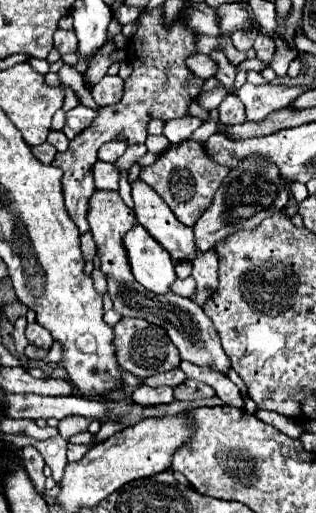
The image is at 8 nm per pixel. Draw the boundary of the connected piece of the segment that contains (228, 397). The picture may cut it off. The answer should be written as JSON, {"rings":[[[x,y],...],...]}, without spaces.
{"rings":[[[181,362],[179,366],[187,378],[195,378],[195,380],[201,380],[209,386],[215,388],[216,395],[229,406],[237,406],[237,408],[243,408],[243,400],[241,400],[241,394],[239,394],[239,388],[227,378],[227,374],[223,372],[217,372],[217,370],[211,370],[211,368],[203,368],[203,366],[195,366],[191,362]]]}

